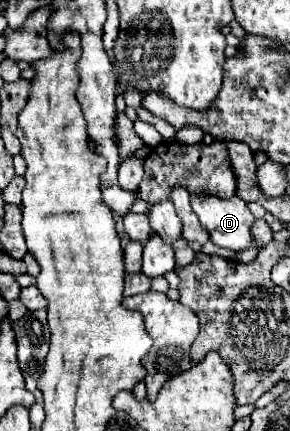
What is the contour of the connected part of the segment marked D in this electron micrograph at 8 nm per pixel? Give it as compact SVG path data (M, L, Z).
M190 196L190 202L192 202L192 210L198 216L200 224L208 230L210 242L214 242L216 246L228 248L232 252L238 252L248 246L248 242L252 240L250 228L252 228L254 216L248 210L248 204L244 200L236 196L232 200L216 200L216 196Z

